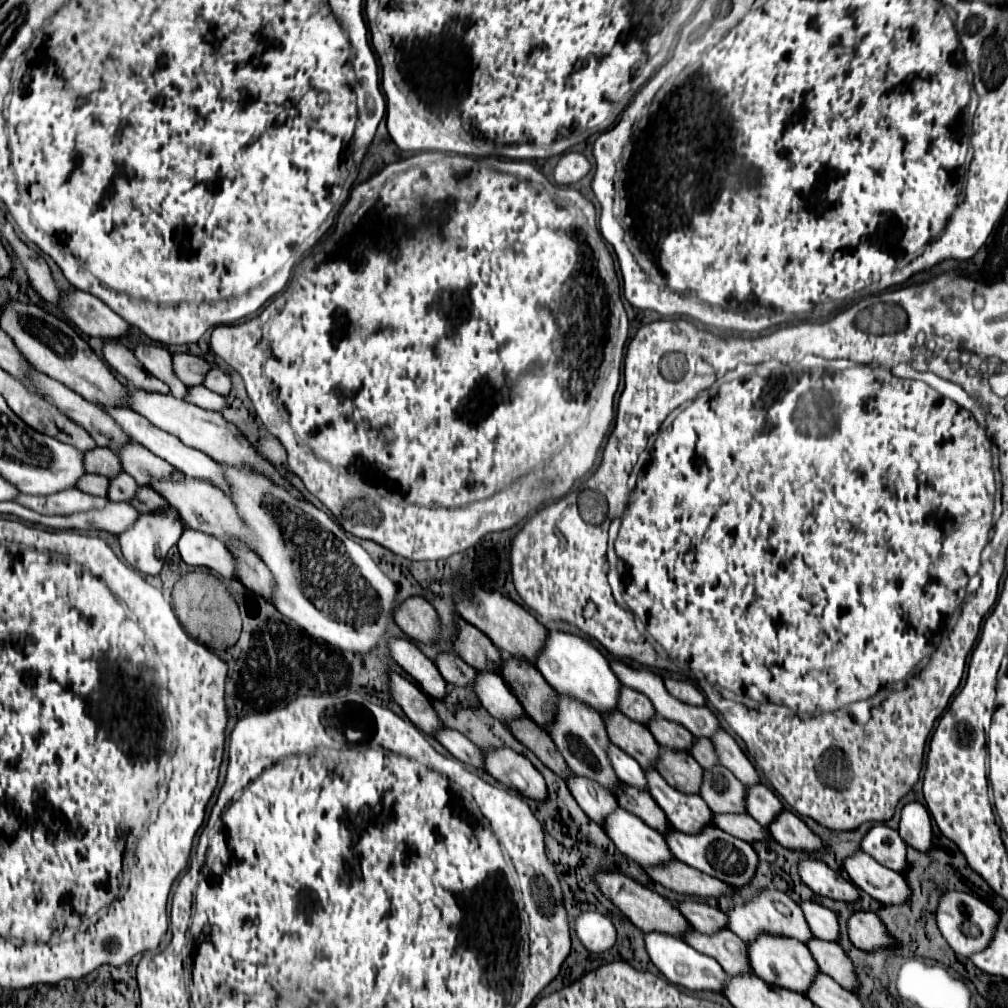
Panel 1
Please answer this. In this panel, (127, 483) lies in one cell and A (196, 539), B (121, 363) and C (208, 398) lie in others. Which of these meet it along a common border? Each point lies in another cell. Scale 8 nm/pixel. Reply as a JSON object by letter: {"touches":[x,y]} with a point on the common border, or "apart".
{"A":"apart","B":"apart","C":"apart"}

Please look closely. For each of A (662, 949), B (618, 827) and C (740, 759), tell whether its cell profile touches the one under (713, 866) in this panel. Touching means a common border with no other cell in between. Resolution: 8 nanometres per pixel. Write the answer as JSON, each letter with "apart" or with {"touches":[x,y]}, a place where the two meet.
{"A":"apart","B":{"touches":[667,846]},"C":"apart"}

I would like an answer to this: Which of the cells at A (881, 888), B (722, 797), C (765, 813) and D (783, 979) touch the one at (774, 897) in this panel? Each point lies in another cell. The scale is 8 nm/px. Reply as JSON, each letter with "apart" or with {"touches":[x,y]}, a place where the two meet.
{"A":"apart","B":"apart","C":"apart","D":{"touches":[777,934]}}

